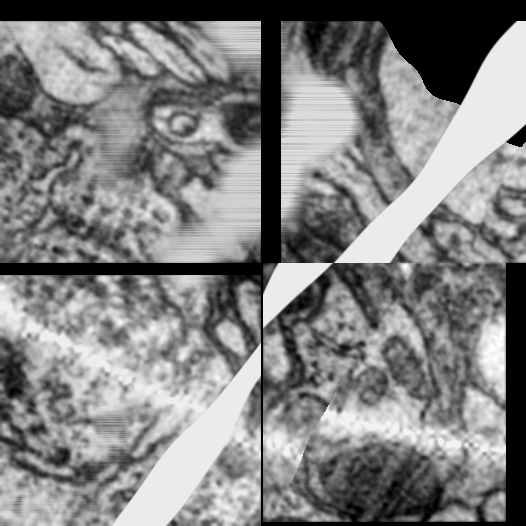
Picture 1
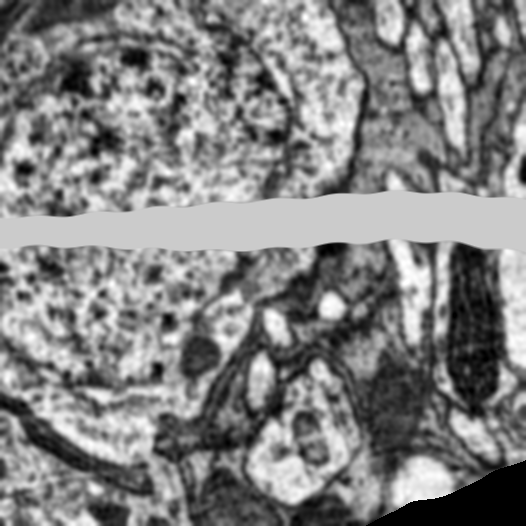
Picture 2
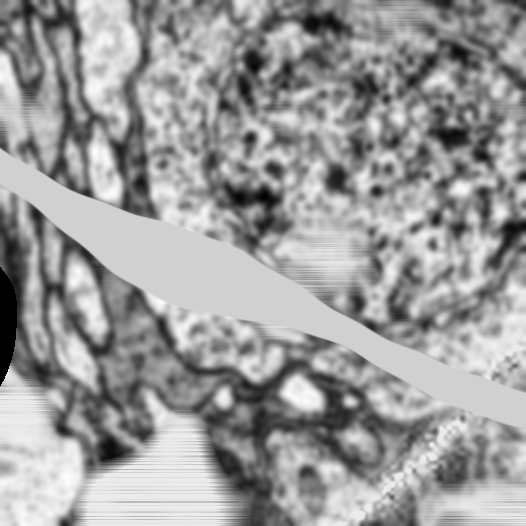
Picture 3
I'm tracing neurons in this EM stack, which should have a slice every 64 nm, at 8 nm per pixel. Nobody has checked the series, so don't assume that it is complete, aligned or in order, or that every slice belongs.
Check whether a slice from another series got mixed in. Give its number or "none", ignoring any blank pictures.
none

